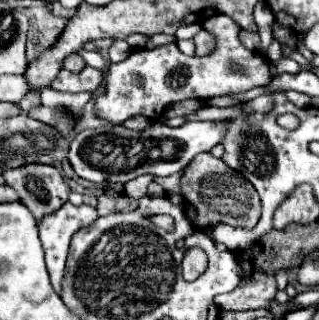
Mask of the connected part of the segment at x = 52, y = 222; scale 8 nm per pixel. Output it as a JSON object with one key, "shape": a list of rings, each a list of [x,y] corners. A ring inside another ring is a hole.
{"shape":[[[64,203],[58,211],[44,215],[40,221],[36,221],[40,231],[40,241],[46,253],[46,267],[56,293],[62,293],[64,265],[66,265],[68,245],[74,231],[94,223],[96,217],[98,213],[90,205],[74,207],[72,203]]]}

